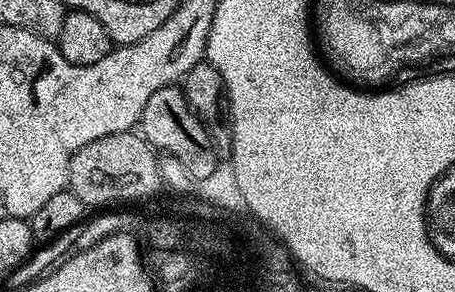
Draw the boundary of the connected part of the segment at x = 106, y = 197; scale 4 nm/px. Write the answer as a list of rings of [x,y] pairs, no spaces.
[[[137,132],[104,135],[104,139],[96,139],[72,155],[68,188],[88,207],[114,207],[119,204],[117,201],[142,201],[156,196],[158,189],[163,188],[158,160],[155,150]]]

